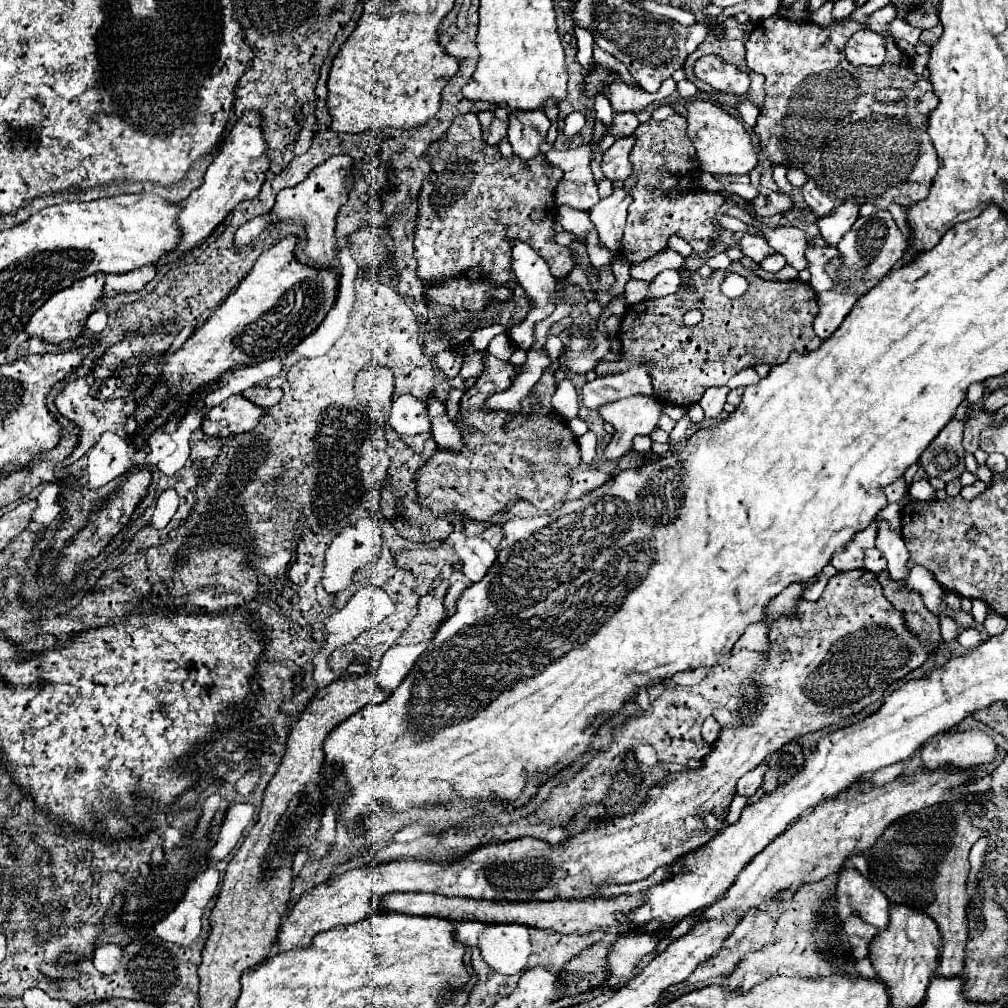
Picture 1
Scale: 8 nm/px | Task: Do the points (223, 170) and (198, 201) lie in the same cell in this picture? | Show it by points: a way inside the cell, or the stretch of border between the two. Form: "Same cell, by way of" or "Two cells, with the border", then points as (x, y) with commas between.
Same cell, by way of (213, 187)

